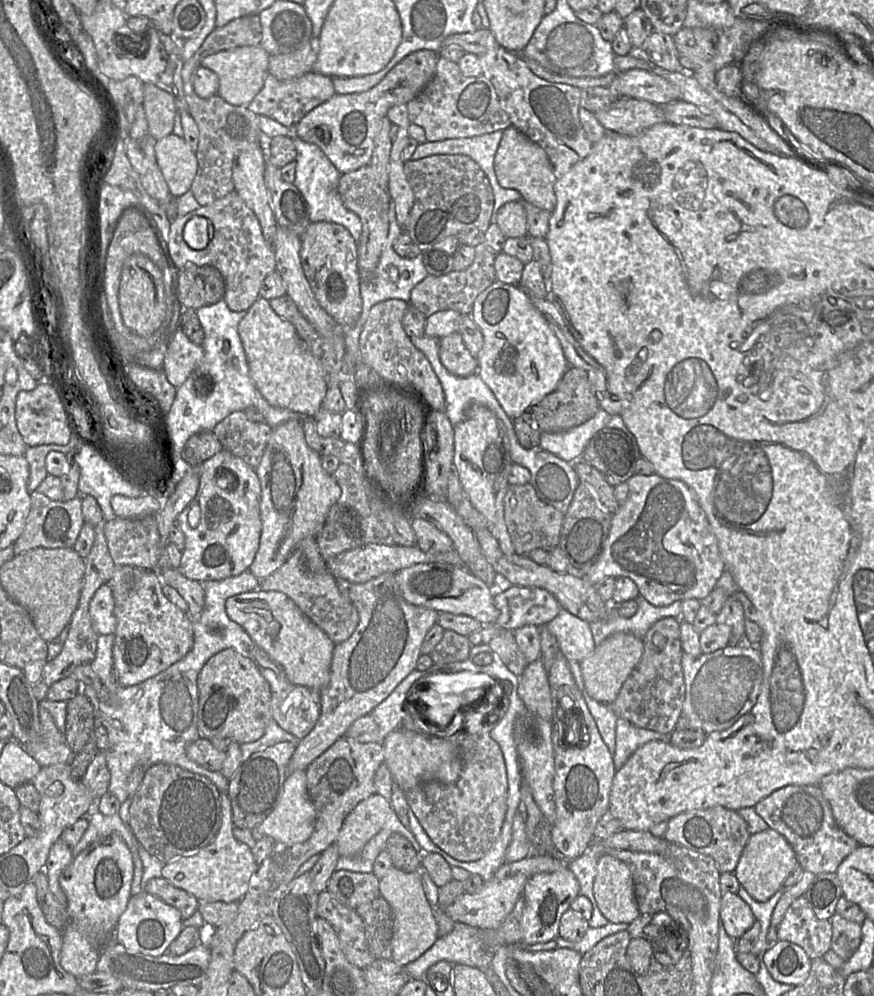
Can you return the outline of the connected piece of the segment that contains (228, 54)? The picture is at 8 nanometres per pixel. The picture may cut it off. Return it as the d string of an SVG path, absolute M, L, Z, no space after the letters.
M258 44L241 46L220 51L205 57L200 66L208 68L217 74L219 88L217 94L227 103L234 106L247 106L264 85L268 73L270 55Z

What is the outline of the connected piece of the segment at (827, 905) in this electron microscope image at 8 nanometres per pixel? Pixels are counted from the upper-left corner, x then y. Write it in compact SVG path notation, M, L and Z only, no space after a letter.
M821 873L815 876L804 895L817 918L830 920L843 892L836 873Z

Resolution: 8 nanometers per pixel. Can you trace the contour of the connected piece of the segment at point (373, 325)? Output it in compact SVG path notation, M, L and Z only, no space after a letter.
M389 299L371 308L359 339L360 361L372 368L379 378L413 385L423 393L432 409L446 413L445 396L437 375L403 329L402 320L408 306L403 300Z

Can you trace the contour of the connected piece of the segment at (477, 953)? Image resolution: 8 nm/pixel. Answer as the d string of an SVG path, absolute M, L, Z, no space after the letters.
M455 923L449 934L438 937L425 953L404 968L410 980L424 979L427 970L439 961L487 970L496 949L485 943L484 929Z

